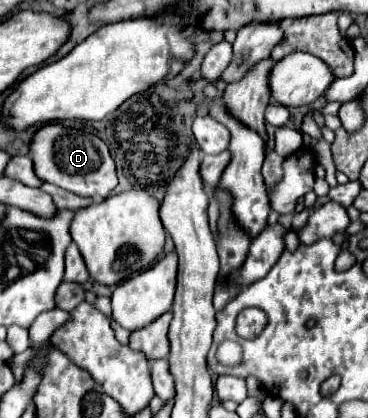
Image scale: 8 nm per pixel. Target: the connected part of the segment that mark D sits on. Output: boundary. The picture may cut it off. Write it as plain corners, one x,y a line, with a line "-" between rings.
44,125
30,145
30,157
34,161
34,171
42,181
64,187
76,195
106,199
110,191
118,185
114,159
102,139
96,135
82,135
78,131
68,131
60,125

